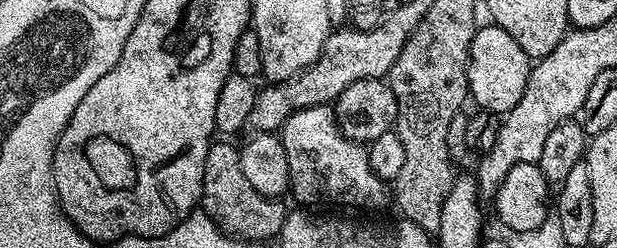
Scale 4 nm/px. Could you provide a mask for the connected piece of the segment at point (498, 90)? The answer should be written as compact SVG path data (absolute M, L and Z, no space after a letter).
M492 23L482 24L471 39L469 48L469 97L478 110L488 110L504 115L517 109L519 99L527 87L531 58L503 31L503 27Z

